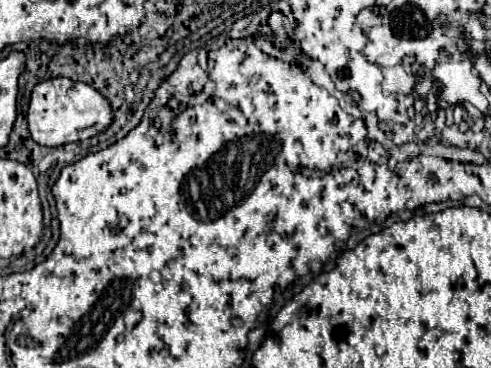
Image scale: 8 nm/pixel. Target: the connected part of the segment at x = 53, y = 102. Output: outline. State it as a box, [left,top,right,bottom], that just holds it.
[26,77,114,147]

